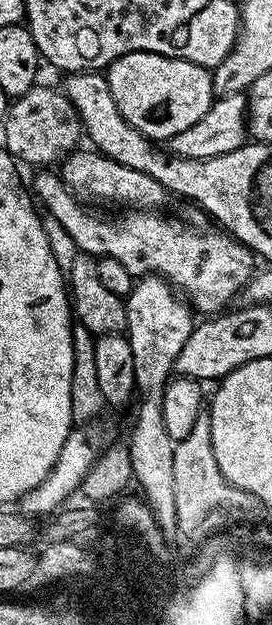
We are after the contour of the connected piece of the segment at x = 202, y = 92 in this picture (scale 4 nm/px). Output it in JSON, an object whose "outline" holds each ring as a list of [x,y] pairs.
{"outline":[[[130,52],[107,67],[106,77],[110,96],[114,96],[114,104],[118,104],[118,112],[122,112],[126,124],[153,140],[169,140],[192,124],[198,124],[214,101],[212,70],[190,60]]]}

